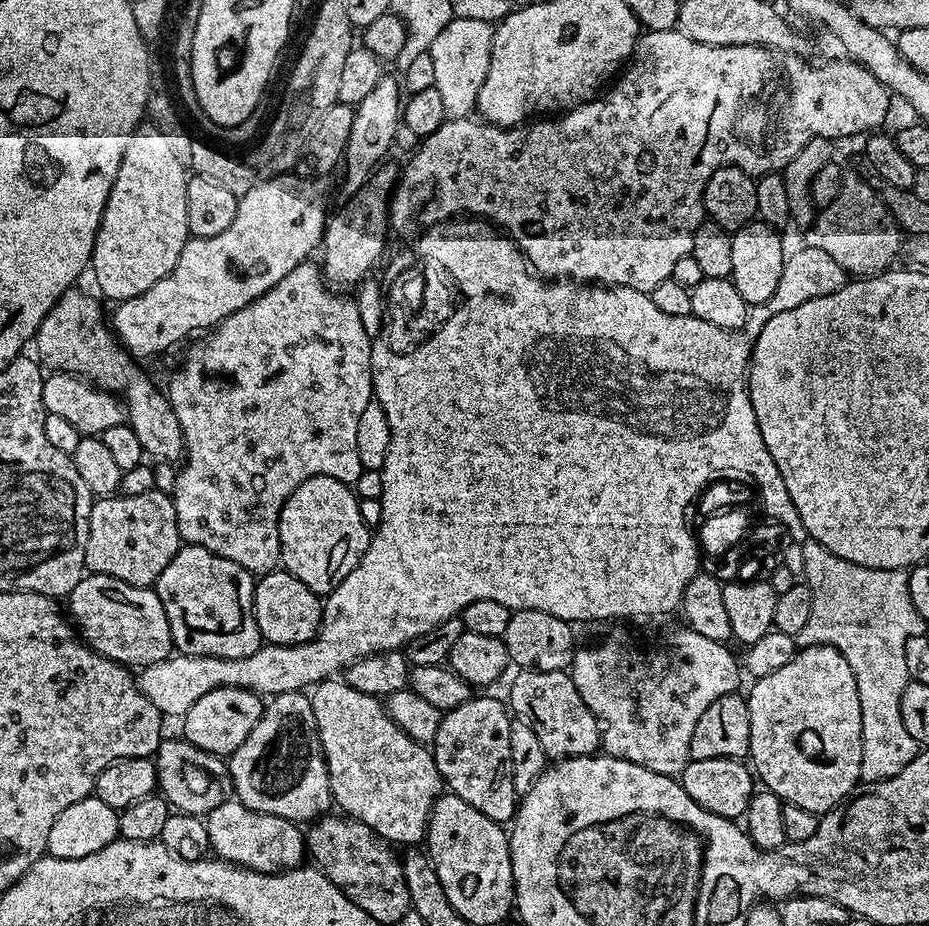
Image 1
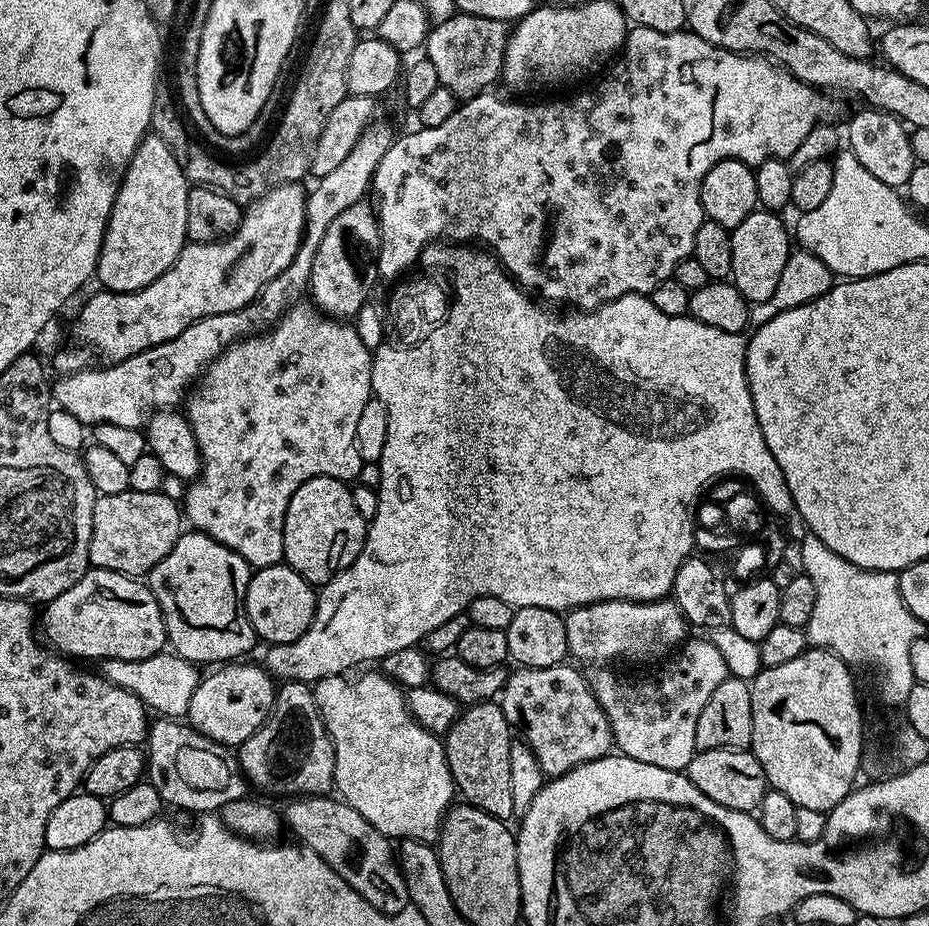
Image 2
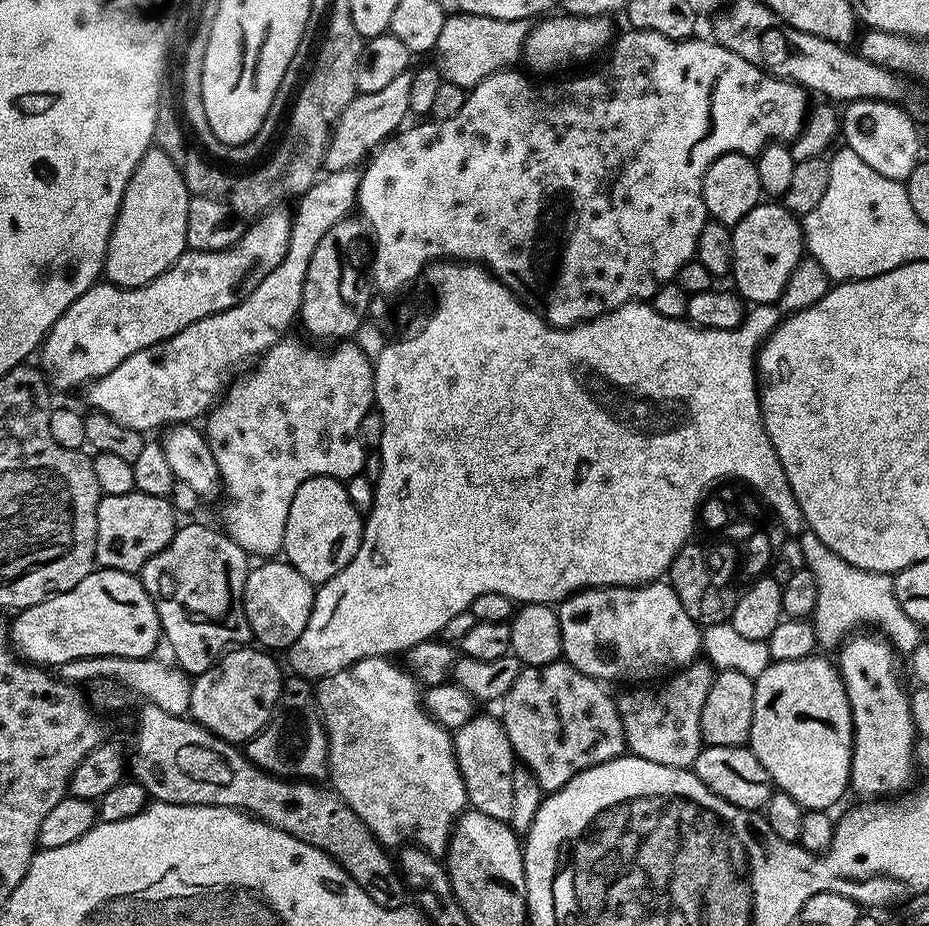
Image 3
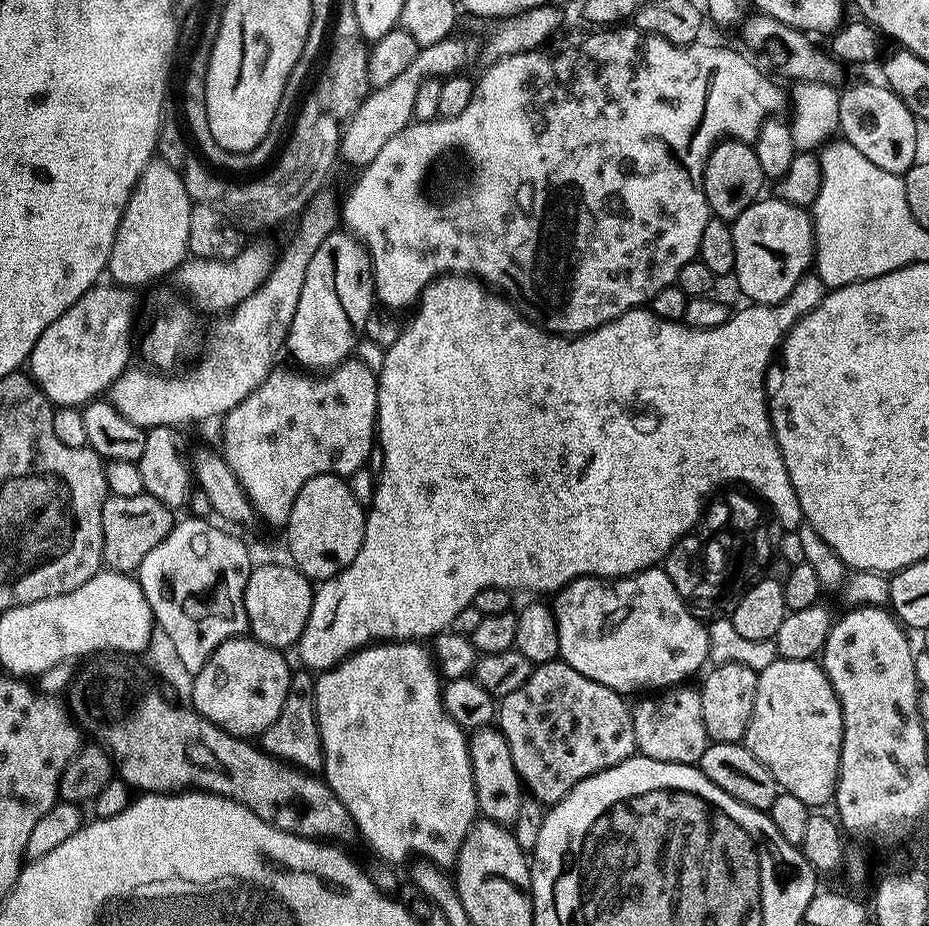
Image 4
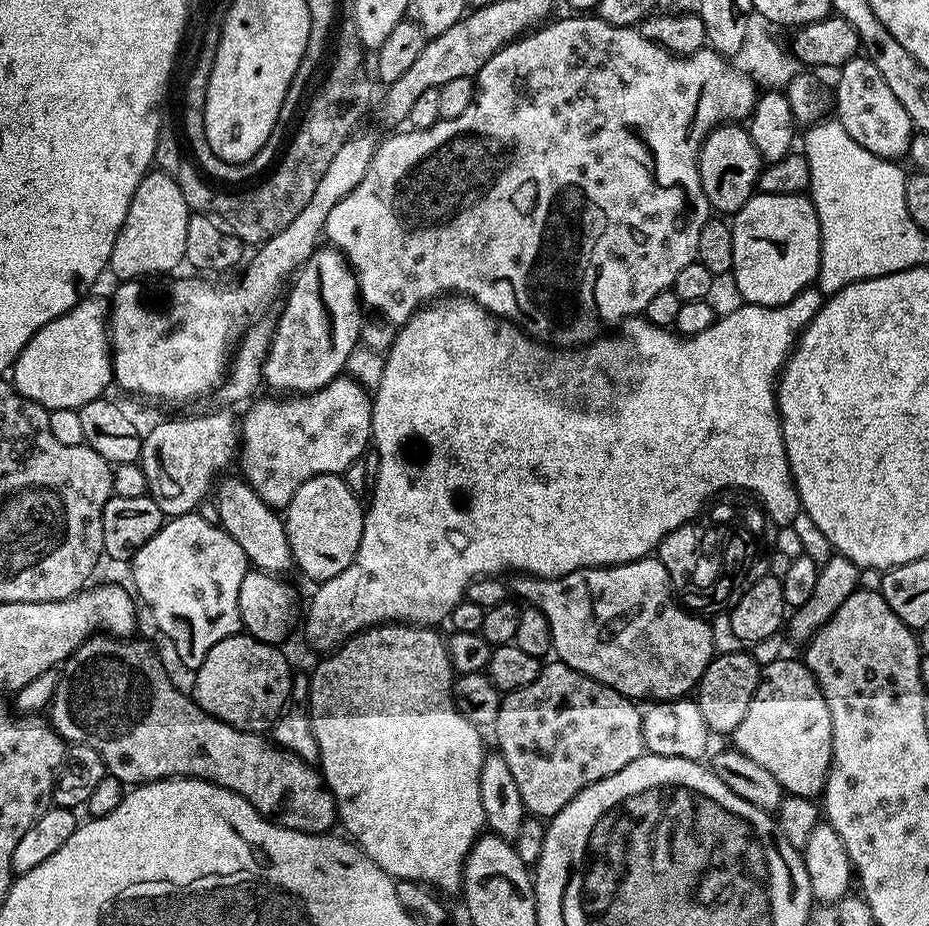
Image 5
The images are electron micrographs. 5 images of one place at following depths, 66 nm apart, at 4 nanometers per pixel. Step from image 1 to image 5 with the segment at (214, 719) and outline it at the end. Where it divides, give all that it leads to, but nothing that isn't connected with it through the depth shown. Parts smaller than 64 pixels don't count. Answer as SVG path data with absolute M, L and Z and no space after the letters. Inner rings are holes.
M247 634L222 638L222 642L218 642L218 646L213 646L210 654L206 654L202 666L195 669L196 681L190 693L192 699L196 701L198 707L206 710L206 714L235 728L259 733L271 729L272 725L279 720L281 712L289 707L292 695L294 669L288 665L287 658L280 651L277 645L267 644Z

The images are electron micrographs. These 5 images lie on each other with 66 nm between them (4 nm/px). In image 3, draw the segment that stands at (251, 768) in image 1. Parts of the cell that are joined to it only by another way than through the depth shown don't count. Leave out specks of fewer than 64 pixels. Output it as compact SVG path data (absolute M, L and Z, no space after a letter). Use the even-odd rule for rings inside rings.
M292 678L282 688L279 704L268 725L246 744L246 755L261 772L296 782L320 782L329 775L328 734L316 707L314 688L303 678Z

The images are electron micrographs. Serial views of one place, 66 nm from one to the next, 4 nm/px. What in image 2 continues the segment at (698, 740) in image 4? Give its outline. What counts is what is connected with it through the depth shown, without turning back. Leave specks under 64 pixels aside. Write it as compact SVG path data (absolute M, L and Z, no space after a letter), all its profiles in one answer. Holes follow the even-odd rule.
M708 638L690 640L679 649L681 652L673 660L666 661L657 670L656 676L648 676L645 680L616 680L615 674L608 672L604 680L594 684L596 701L602 706L608 724L612 728L612 738L619 755L629 756L638 762L646 762L650 766L662 766L662 770L675 772L684 772L692 757L696 755L698 751L696 731L702 706L710 702L710 694L714 694L714 690L718 690L718 686L722 686L722 682L729 679L730 675L726 662L722 660L721 654Z

